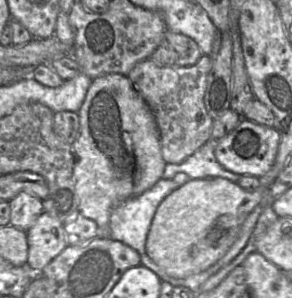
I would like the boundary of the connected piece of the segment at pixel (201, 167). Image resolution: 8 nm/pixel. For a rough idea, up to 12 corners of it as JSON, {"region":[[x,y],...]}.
{"region":[[210,140],[180,164],[166,163],[163,178],[182,172],[190,179],[222,177],[242,175],[226,170]]}

